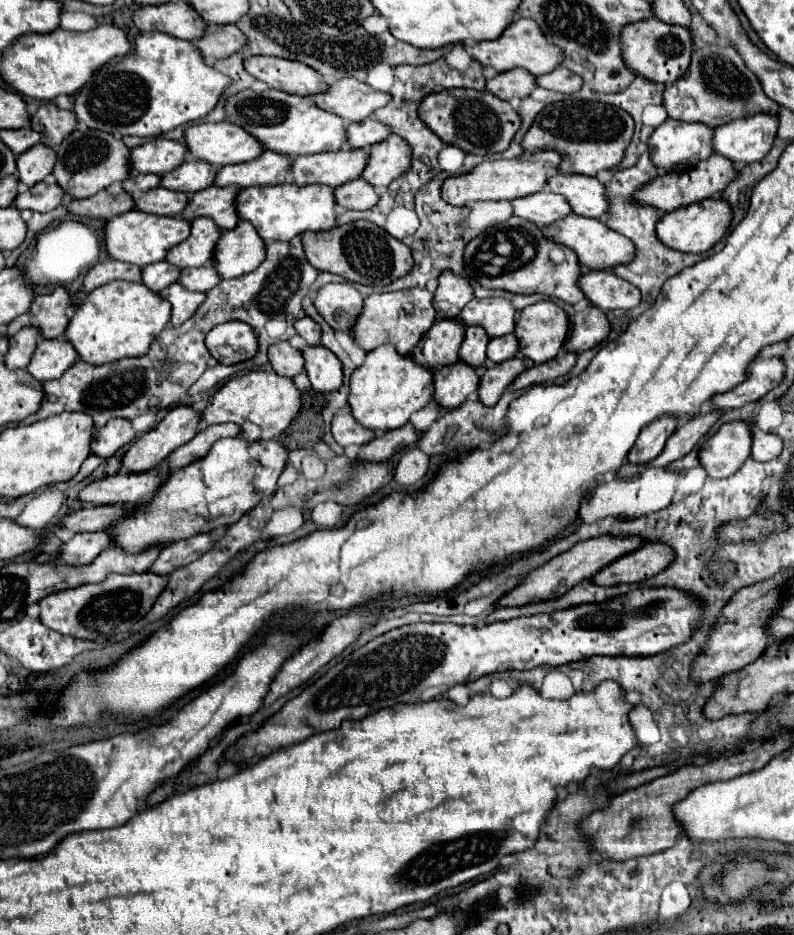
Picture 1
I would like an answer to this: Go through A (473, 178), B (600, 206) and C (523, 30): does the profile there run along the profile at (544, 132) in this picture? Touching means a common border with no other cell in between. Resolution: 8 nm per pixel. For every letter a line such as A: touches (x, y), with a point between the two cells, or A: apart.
A: touches (551, 150)
B: touches (577, 173)
C: apart

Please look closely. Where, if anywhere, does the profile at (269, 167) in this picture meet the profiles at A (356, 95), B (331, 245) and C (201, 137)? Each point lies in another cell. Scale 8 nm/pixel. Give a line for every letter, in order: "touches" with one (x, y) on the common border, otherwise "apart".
A: apart
B: apart
C: touches (242, 162)

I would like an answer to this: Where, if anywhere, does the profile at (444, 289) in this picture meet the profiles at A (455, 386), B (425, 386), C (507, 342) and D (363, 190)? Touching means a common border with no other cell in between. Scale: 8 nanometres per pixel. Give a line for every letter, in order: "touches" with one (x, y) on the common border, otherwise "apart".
A: apart
B: apart
C: apart
D: apart

